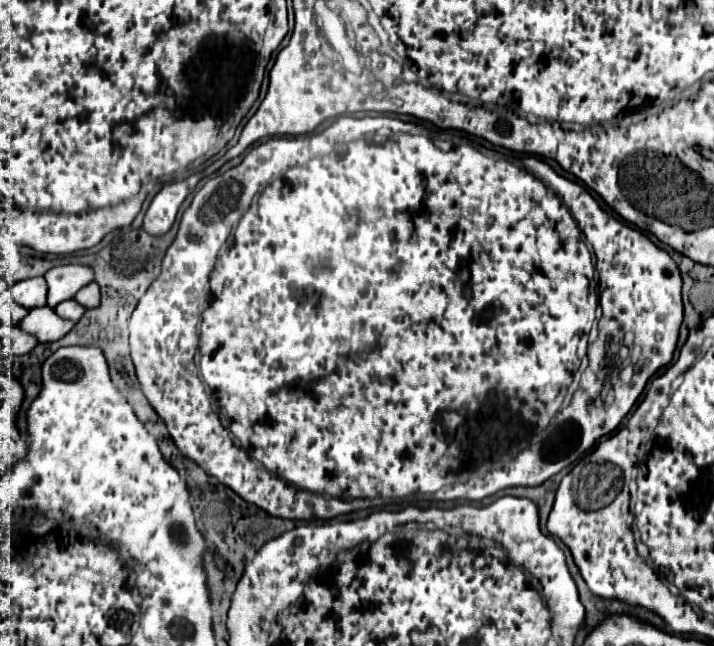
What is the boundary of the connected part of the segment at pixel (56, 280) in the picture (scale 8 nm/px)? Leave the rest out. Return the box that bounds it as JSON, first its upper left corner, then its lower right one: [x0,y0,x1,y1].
[45,266,93,308]

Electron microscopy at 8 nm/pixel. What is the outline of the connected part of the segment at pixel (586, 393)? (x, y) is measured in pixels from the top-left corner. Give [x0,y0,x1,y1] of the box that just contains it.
[129,118,683,520]

